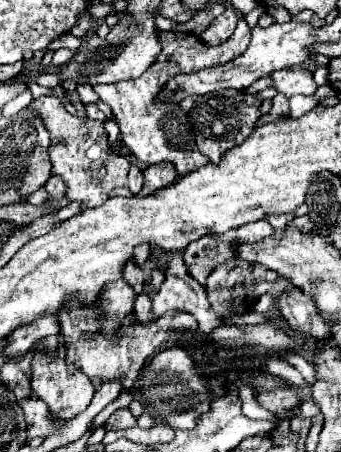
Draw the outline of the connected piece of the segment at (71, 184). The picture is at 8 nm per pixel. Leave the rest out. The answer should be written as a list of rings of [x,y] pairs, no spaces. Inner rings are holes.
[[[42,96],[30,104],[40,112],[44,118],[46,128],[52,134],[52,148],[50,148],[50,160],[52,160],[52,176],[58,176],[66,184],[66,196],[70,202],[80,202],[82,208],[96,208],[110,198],[110,190],[126,186],[126,176],[130,170],[130,162],[108,150],[108,136],[100,122],[94,122],[90,118],[82,120],[78,116],[72,116],[66,112],[66,108],[60,104],[54,96]]]

